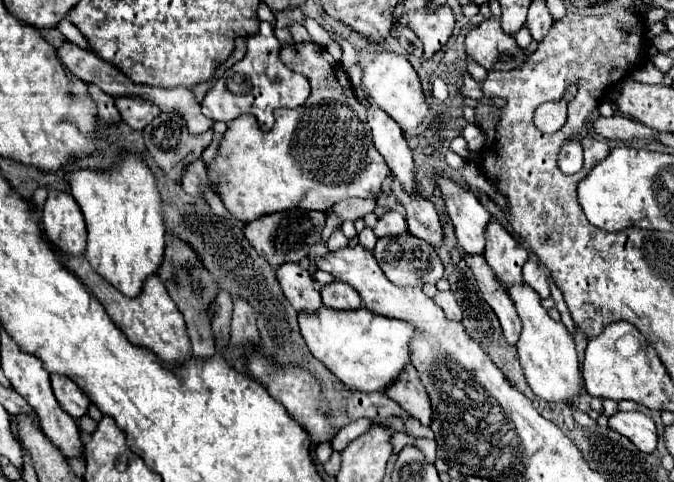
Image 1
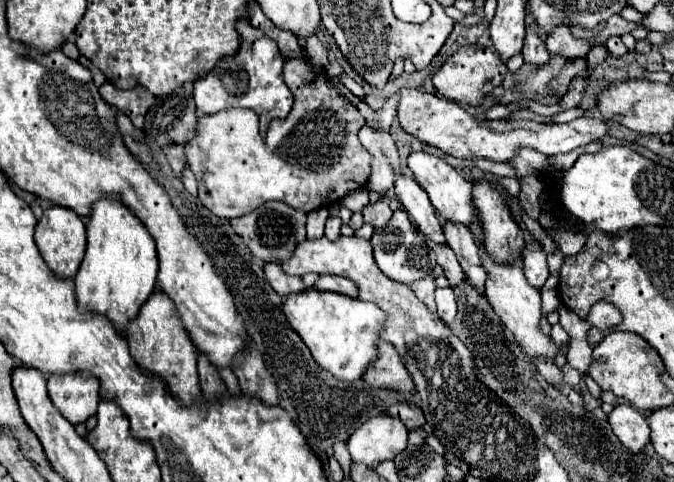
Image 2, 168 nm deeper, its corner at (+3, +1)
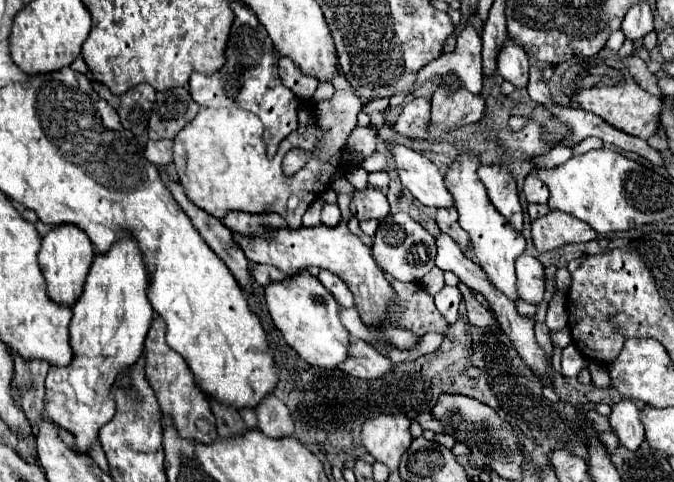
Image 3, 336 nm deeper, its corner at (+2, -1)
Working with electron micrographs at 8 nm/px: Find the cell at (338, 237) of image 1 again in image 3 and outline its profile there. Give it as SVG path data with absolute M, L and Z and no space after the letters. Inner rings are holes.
M327 203L327 205L323 207L321 221L323 221L323 225L327 225L327 227L337 227L337 225L339 225L339 221L341 221L341 213L339 213L337 203L333 203L333 205Z

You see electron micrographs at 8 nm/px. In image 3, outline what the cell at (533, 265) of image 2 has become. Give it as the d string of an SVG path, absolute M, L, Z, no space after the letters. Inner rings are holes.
M523 253L515 267L521 299L529 303L541 303L545 291L545 265L539 259Z

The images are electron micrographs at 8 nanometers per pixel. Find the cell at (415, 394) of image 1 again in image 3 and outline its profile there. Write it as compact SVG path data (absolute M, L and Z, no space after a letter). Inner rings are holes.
M351 337L351 353L347 361L341 365L341 369L351 377L369 381L369 379L381 379L389 375L395 369L395 363L385 355L377 353L375 347L371 347L369 343Z

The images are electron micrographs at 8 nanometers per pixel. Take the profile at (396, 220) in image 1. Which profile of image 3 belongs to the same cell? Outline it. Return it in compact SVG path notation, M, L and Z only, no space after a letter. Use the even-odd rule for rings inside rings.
M369 187L369 189L357 191L353 195L351 211L359 221L363 221L363 219L385 219L389 215L389 203L381 191Z

